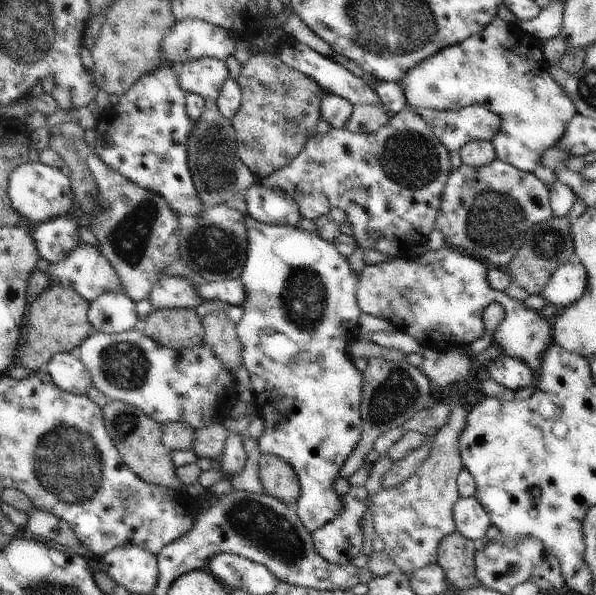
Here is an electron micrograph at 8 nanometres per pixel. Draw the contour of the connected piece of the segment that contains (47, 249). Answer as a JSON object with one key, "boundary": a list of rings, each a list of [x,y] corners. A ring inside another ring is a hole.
{"boundary":[[[56,217],[36,225],[31,237],[37,243],[39,255],[49,263],[63,261],[73,249],[77,249],[77,245],[82,244],[78,230],[81,224],[80,218]]]}

